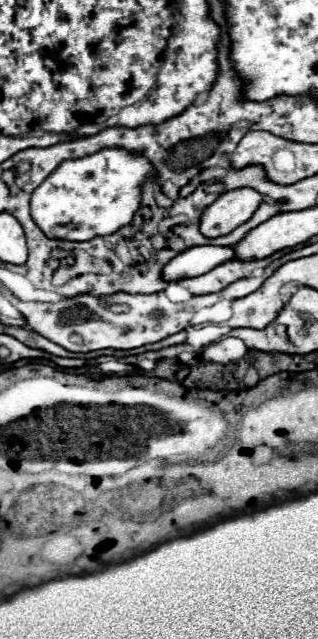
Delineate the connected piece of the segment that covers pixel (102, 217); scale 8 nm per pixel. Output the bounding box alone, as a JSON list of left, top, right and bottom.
[31,149,155,241]

